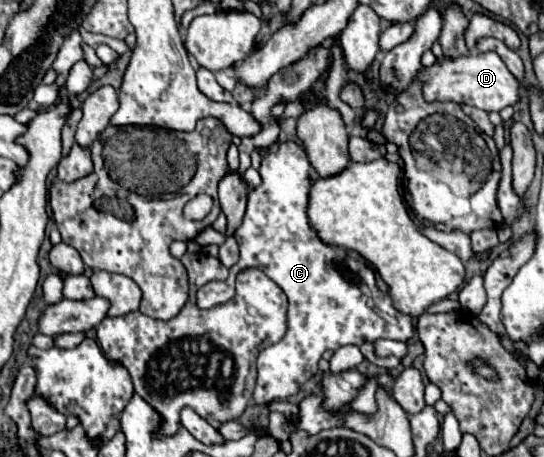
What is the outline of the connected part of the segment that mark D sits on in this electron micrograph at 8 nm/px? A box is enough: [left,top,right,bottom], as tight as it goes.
[417,51,519,113]

